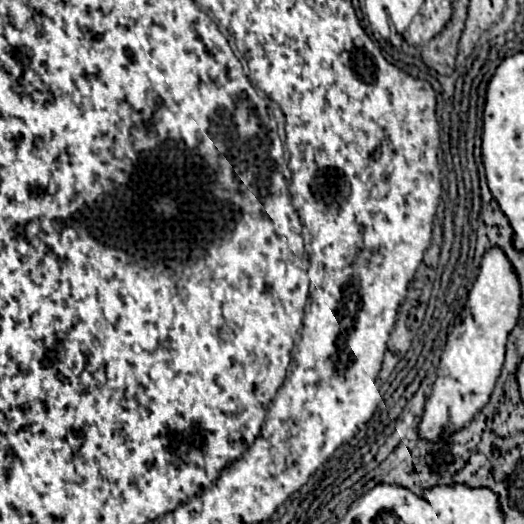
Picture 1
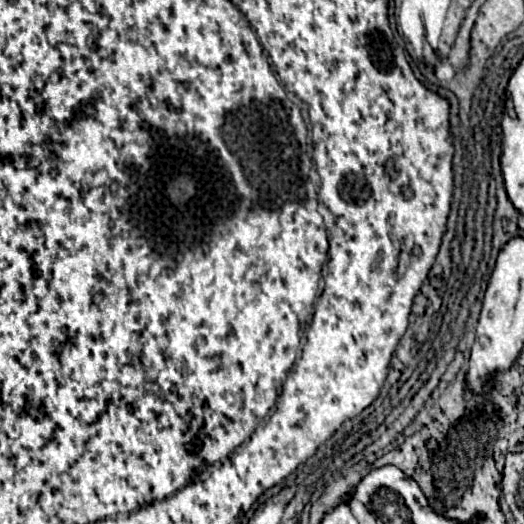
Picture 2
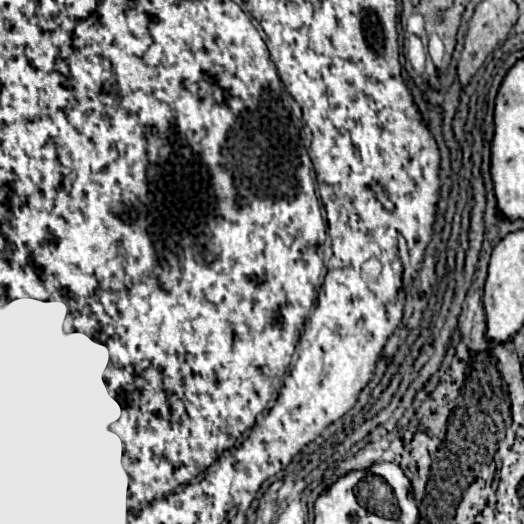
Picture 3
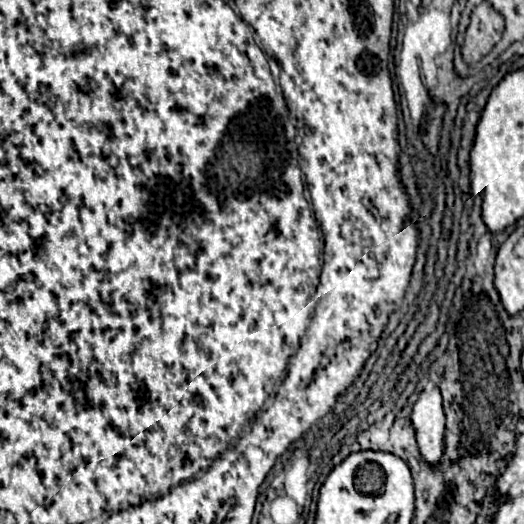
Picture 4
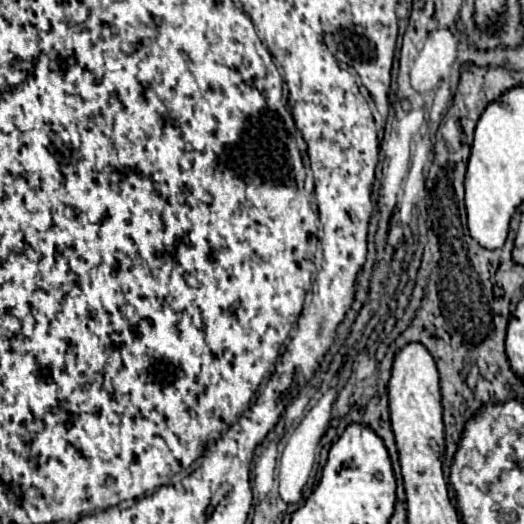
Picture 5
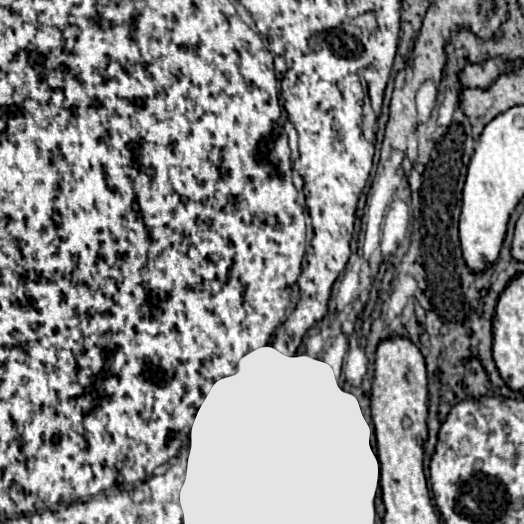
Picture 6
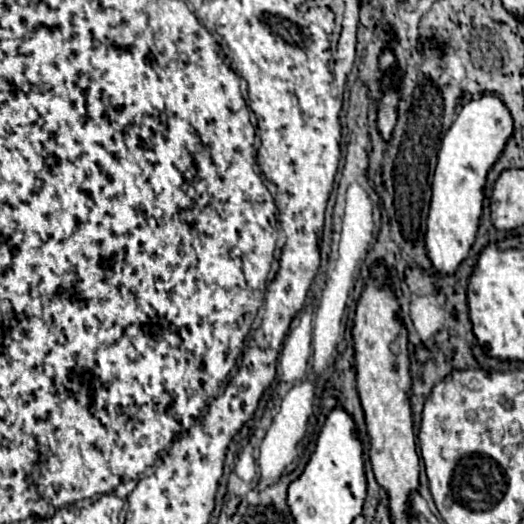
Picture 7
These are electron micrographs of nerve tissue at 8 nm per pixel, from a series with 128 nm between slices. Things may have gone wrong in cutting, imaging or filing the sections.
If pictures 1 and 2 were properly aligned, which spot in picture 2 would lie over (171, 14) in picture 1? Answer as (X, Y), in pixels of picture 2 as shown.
(200, 11)

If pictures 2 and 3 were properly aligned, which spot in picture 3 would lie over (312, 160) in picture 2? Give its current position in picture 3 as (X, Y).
(312, 160)

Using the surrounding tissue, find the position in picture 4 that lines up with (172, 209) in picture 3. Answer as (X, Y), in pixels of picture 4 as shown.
(166, 214)

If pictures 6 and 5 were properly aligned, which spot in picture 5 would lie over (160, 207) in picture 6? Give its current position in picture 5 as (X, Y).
(165, 209)

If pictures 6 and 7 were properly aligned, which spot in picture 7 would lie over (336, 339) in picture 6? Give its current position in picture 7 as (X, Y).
(321, 333)

